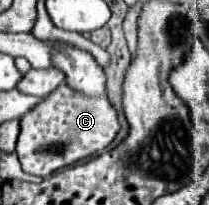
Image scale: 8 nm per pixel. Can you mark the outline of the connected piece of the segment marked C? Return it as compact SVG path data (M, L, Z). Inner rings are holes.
M67 84L43 98L35 110L29 110L21 118L21 132L17 140L17 154L27 174L47 178L59 168L75 164L93 154L101 154L115 140L121 124L117 112L105 96L87 96L71 90Z

